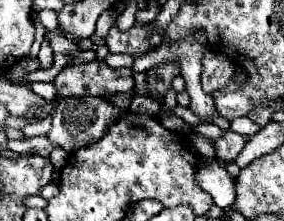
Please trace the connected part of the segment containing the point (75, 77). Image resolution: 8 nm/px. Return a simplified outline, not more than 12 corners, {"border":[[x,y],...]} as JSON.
{"border":[[105,61],[67,67],[55,77],[57,101],[111,97],[135,89],[131,69]]}

